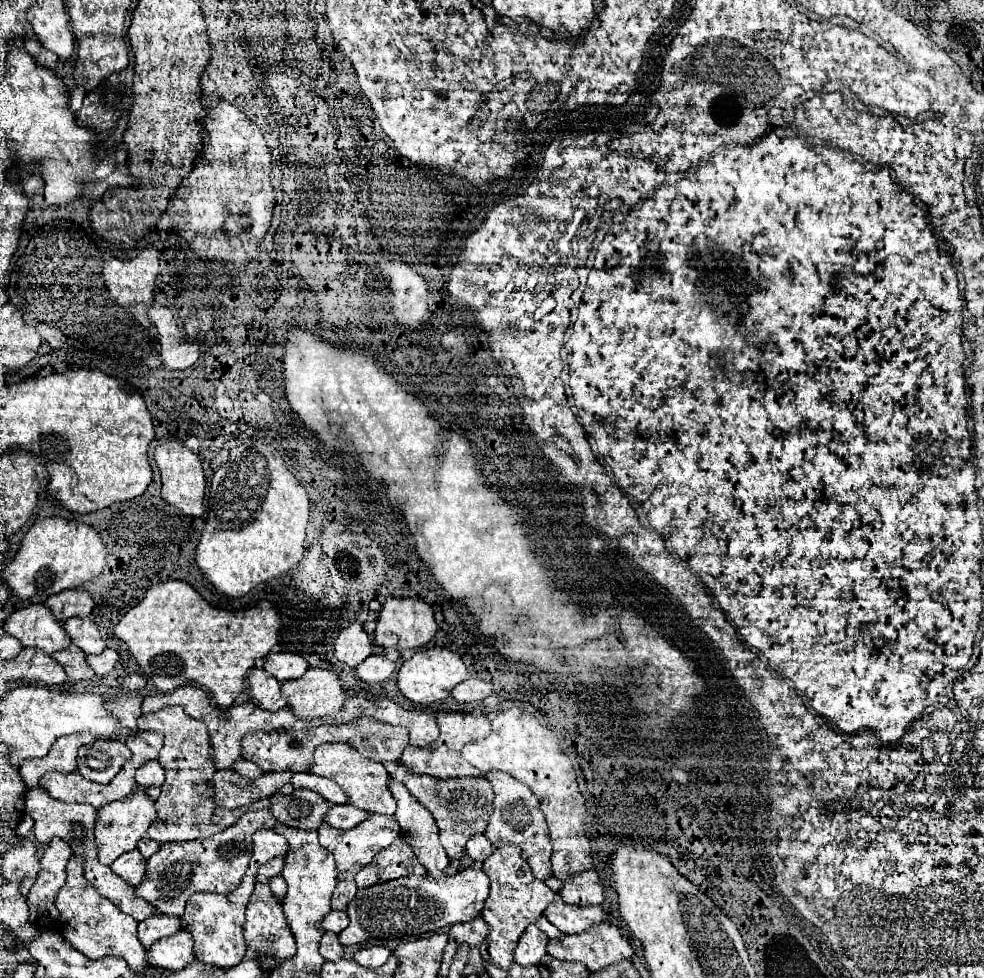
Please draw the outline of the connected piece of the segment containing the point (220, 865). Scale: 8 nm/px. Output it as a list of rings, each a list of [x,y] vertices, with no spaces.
[[[270,810],[246,812],[236,824],[228,830],[206,838],[206,840],[190,840],[190,842],[166,842],[160,846],[156,854],[146,864],[146,878],[140,886],[136,886],[136,894],[154,904],[166,916],[184,914],[186,902],[194,892],[232,892],[248,868],[252,856],[252,834],[260,828],[274,828],[278,820]]]

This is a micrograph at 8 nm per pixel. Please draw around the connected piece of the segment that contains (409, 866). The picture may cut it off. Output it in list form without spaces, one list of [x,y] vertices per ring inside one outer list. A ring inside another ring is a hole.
[[[396,838],[388,848],[380,850],[376,858],[356,874],[354,880],[358,888],[368,888],[372,884],[388,882],[408,874],[420,876],[426,874],[426,868],[418,862],[412,846],[408,846],[402,838]]]

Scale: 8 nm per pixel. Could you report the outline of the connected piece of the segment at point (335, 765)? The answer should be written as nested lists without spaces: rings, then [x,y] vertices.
[[[334,742],[334,744],[322,744],[316,750],[316,764],[312,764],[312,768],[308,768],[308,772],[316,774],[316,776],[324,776],[324,778],[332,778],[344,792],[348,792],[350,796],[350,804],[354,804],[360,810],[366,812],[378,812],[378,814],[394,814],[396,812],[396,800],[392,798],[386,782],[388,782],[388,772],[384,770],[382,764],[364,758],[362,754],[358,754],[356,748],[352,748],[350,744],[342,744],[342,742]]]

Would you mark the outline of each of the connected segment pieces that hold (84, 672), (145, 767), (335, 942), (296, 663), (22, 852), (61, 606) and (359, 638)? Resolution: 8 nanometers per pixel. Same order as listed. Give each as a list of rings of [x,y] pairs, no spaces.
[[[70,644],[66,650],[54,652],[52,658],[58,660],[58,664],[64,666],[70,682],[88,680],[88,678],[94,676],[94,670],[86,664],[86,654],[78,646],[74,646],[74,644]]]
[[[150,760],[150,762],[142,764],[136,770],[136,776],[134,778],[144,788],[148,788],[148,786],[162,786],[164,784],[164,770],[158,766],[156,760]]]
[[[324,934],[322,942],[320,942],[320,954],[324,956],[324,960],[328,962],[338,962],[344,956],[344,946],[340,944],[336,934]]]
[[[270,652],[264,658],[264,670],[280,682],[286,682],[300,678],[308,670],[308,664],[300,654],[294,652]]]
[[[24,840],[24,846],[14,846],[14,850],[4,854],[2,870],[8,882],[20,882],[24,876],[38,878],[40,858],[36,854],[36,846],[30,840]]]
[[[64,590],[60,594],[48,596],[46,606],[60,622],[66,622],[72,616],[80,616],[80,618],[90,616],[94,608],[94,600],[86,590]]]
[[[352,622],[336,636],[336,660],[350,668],[356,668],[372,654],[372,640],[362,626],[364,624]]]

